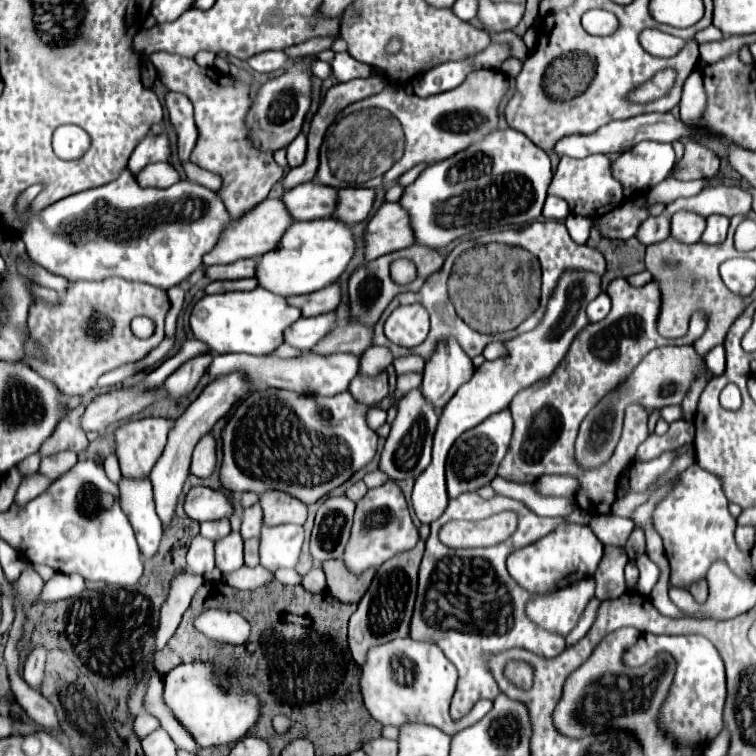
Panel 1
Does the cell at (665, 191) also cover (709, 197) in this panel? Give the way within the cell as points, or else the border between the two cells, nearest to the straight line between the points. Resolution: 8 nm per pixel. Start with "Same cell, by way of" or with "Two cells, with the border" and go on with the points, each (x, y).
Two cells, with the border (665, 205), (674, 202), (678, 198), (695, 196), (705, 187), (709, 187), (712, 184)

